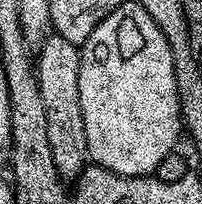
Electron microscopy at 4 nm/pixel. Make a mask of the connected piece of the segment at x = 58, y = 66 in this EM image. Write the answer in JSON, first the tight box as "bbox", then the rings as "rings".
{"bbox":[36,34,88,181],"rings":[[[49,34],[36,51],[36,74],[40,101],[44,101],[44,117],[48,125],[48,149],[52,149],[52,161],[63,180],[73,181],[88,166],[88,137],[84,133],[84,109],[80,109],[80,54],[79,44],[64,41],[64,37]]]}

